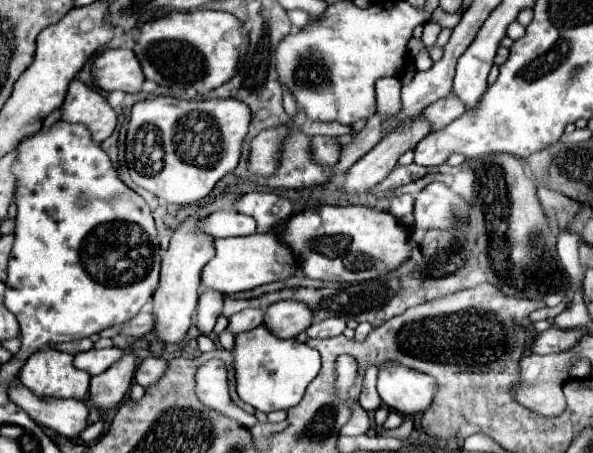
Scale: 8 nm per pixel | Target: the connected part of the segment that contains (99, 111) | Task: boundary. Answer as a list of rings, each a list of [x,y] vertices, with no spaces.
[[[73,78],[69,84],[69,92],[63,102],[61,120],[85,124],[91,130],[93,140],[97,144],[101,144],[105,138],[109,138],[117,126],[117,114],[107,104],[103,94],[89,88],[79,78]]]

